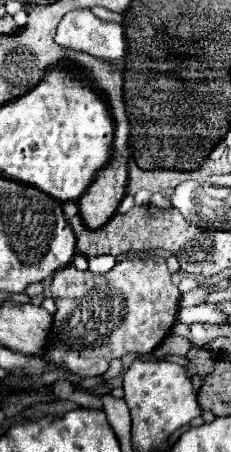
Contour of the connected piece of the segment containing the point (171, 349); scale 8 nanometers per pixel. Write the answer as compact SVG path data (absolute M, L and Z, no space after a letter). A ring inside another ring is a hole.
M170 333L156 349L154 349L154 357L164 359L166 355L180 355L180 357L188 357L188 349L190 349L190 341L186 341L184 337L178 337L174 333Z

